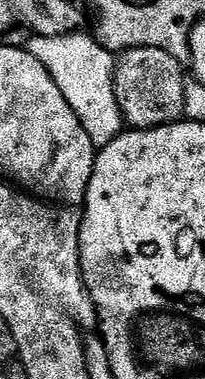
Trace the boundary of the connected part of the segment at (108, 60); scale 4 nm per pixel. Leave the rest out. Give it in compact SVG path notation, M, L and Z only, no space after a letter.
M76 32L65 36L28 37L26 50L53 76L57 88L61 88L61 96L69 100L69 108L77 116L77 120L89 132L89 140L93 140L96 148L108 146L118 134L124 133L123 108L115 95L116 55L105 49L90 33Z

